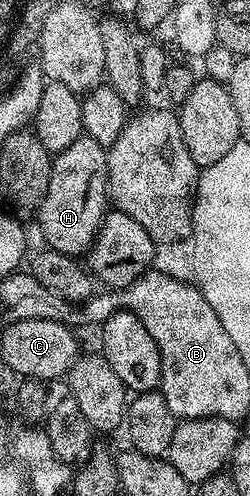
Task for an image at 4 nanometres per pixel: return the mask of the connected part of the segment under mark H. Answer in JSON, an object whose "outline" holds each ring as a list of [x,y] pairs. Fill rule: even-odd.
{"outline":[[[86,134],[79,136],[73,146],[54,153],[49,190],[45,190],[45,198],[37,209],[39,232],[50,251],[76,258],[82,257],[82,252],[83,255],[90,253],[99,225],[109,211],[107,154],[106,147]]]}

